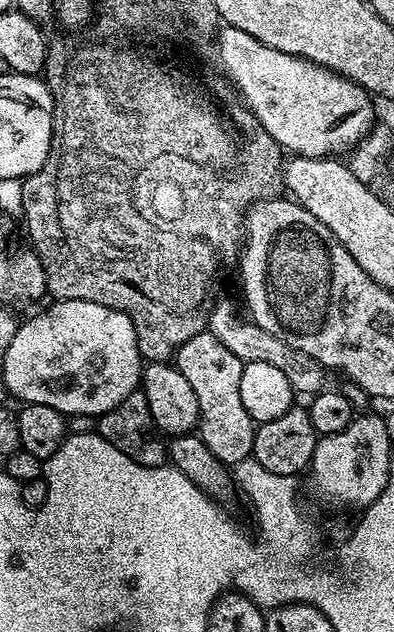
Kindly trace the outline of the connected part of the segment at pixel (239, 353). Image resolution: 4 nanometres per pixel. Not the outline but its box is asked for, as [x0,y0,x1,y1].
[207,301,327,395]

